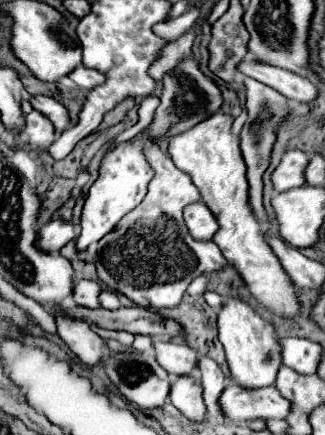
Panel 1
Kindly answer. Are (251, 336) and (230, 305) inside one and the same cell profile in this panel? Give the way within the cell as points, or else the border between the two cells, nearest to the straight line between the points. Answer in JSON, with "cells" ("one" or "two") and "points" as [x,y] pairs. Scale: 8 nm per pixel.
{"cells":"one","points":[[240,321]]}

